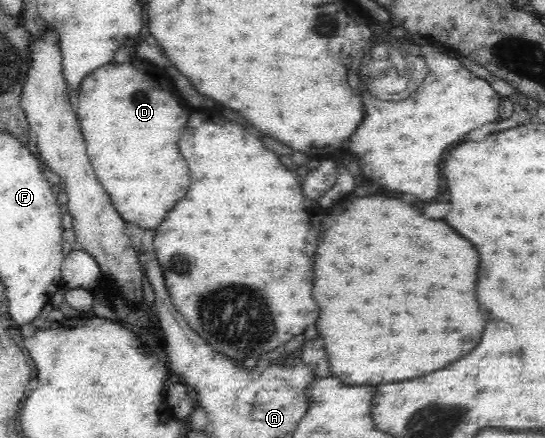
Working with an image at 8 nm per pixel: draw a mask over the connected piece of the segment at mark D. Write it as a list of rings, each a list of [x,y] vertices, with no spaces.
[[[132,59],[124,63],[113,60],[87,74],[76,92],[77,118],[87,143],[87,154],[97,173],[97,178],[103,184],[104,190],[111,195],[113,205],[125,222],[145,230],[156,230],[159,222],[163,222],[163,218],[179,202],[179,198],[185,196],[191,184],[189,168],[177,148],[179,134],[187,122],[187,112],[179,104],[179,98],[171,92],[173,84],[163,74],[165,74],[163,70],[155,70],[145,62],[139,62],[137,66]]]

